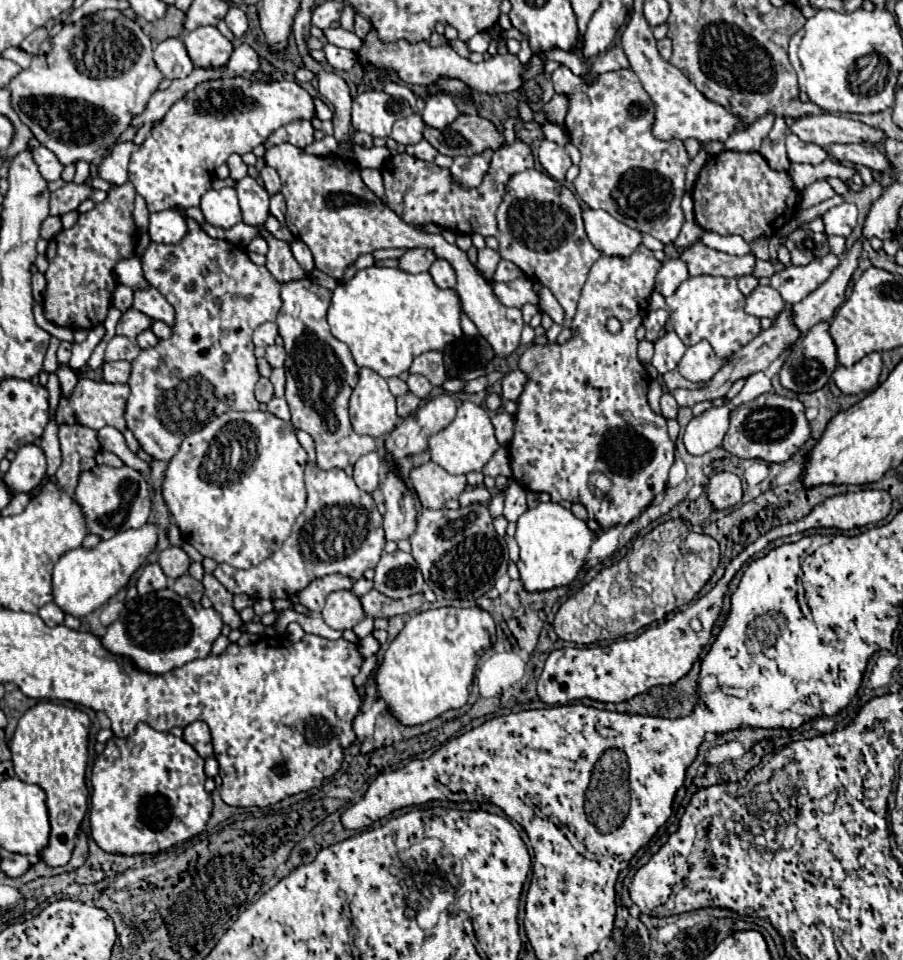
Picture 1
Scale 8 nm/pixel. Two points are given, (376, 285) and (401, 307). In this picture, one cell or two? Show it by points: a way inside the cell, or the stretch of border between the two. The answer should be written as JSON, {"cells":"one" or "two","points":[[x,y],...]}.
{"cells":"one","points":[[389,297]]}

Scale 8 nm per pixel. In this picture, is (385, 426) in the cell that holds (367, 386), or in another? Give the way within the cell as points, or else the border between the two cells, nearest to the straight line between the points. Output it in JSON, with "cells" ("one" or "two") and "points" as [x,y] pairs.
{"cells":"one","points":[[378,407]]}

